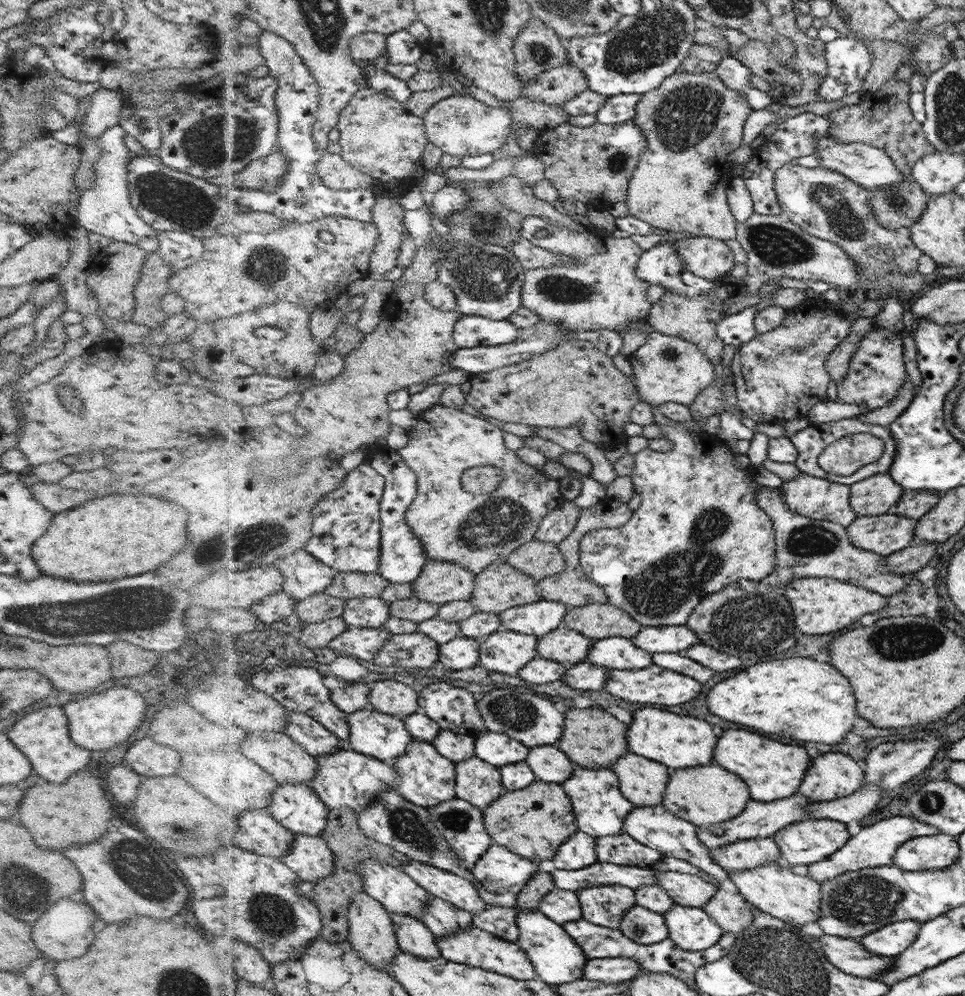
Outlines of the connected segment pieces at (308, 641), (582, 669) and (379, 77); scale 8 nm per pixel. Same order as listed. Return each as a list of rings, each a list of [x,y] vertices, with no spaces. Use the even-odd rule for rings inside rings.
[[[341,617],[306,625],[306,628],[297,637],[303,645],[310,649],[326,648],[335,638],[350,628],[351,626]]]
[[[583,661],[570,666],[562,679],[574,690],[602,690],[605,688],[609,670],[604,666]]]
[[[370,62],[366,71],[369,86],[381,90],[388,97],[406,103],[414,96],[415,92],[410,88],[408,81],[394,76],[386,68],[377,68],[374,62]]]

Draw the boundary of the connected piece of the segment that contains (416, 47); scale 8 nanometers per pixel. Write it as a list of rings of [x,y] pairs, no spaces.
[[[407,30],[389,35],[388,59],[394,64],[420,64],[425,52],[420,48],[419,41],[417,36]]]

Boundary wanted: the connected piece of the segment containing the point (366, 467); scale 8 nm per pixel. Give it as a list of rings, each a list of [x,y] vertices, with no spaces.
[[[369,461],[363,462],[349,473],[345,483],[338,490],[327,494],[315,506],[313,510],[314,536],[306,548],[328,566],[337,568],[340,572],[378,573],[382,567],[383,558],[383,510],[381,504],[386,487],[387,476],[378,472]]]

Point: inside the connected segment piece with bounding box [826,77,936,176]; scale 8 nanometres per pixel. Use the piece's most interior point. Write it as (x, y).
(884, 118)

